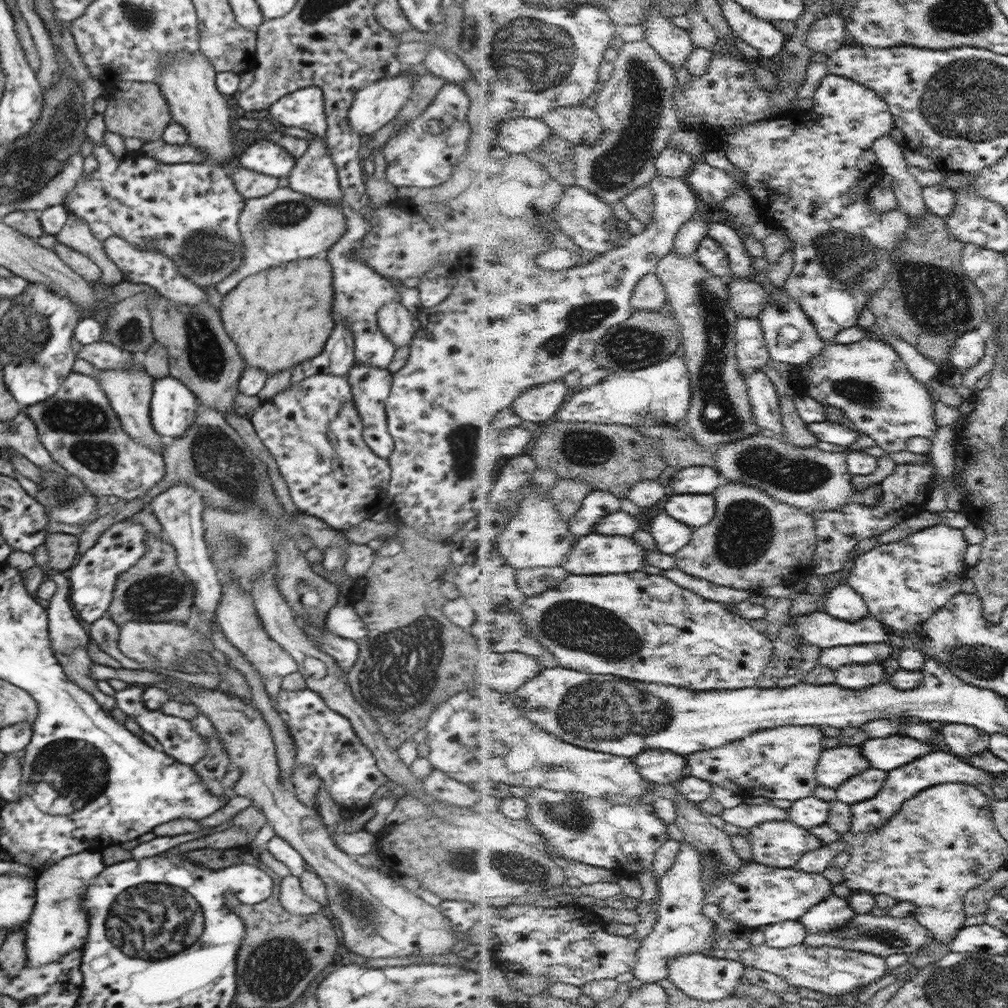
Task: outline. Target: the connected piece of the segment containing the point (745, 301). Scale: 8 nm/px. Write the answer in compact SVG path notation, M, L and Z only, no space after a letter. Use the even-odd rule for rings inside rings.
M735 278L731 284L732 308L741 318L759 318L771 293L752 278Z

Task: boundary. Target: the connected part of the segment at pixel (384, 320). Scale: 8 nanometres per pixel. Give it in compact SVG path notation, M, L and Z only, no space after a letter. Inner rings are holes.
M400 299L384 304L378 312L377 322L382 331L396 348L410 344L421 323L416 316L401 304Z

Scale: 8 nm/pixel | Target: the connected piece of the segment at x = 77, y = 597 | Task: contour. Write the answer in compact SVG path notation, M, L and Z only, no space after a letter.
M123 518L100 533L98 540L70 568L69 598L78 611L78 616L87 623L106 616L113 599L118 576L132 568L145 555L147 531L144 525Z

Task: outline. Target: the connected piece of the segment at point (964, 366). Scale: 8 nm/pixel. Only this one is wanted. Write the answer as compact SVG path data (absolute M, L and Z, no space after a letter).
M978 329L965 332L958 337L956 344L949 350L950 362L956 367L958 373L964 373L985 356L987 342L978 333Z

